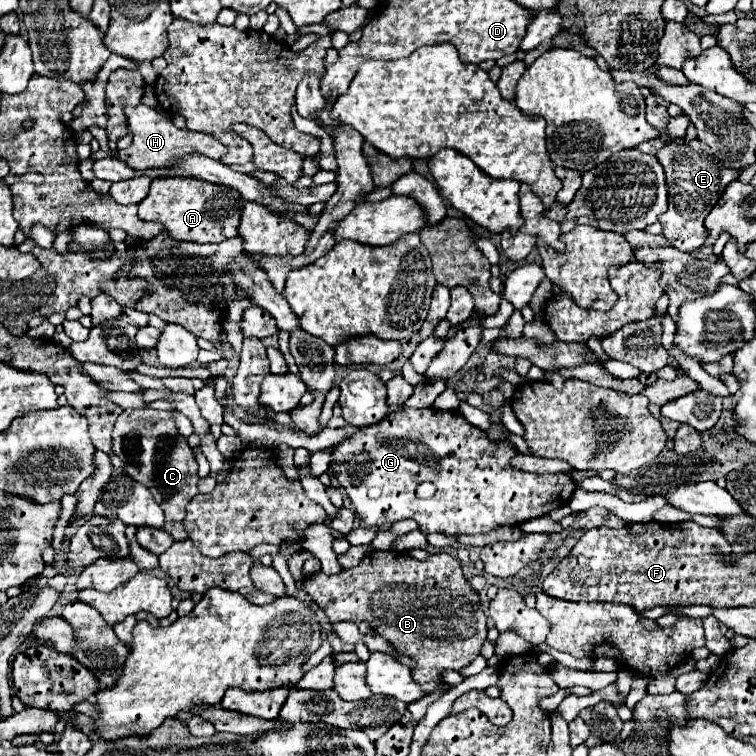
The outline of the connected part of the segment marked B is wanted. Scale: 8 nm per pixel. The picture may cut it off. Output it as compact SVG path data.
M372 550L362 558L356 568L342 570L334 576L328 576L324 572L308 576L302 584L302 590L318 602L330 624L342 620L356 624L368 622L376 634L388 640L400 654L406 654L416 662L411 670L413 680L424 686L424 690L428 692L434 692L440 686L440 672L460 670L468 666L480 654L480 648L486 642L486 614L482 612L478 592L470 588L462 574L460 562L450 554L434 554L426 560L414 560L406 554L396 554L392 550Z

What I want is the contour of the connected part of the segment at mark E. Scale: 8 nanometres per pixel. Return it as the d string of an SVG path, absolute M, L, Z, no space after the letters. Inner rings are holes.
M676 140L656 154L658 162L664 166L668 182L668 210L658 218L662 224L662 234L680 252L696 252L704 246L708 230L704 228L706 214L716 206L722 192L730 182L738 178L738 170L728 170L724 164L710 156L706 146L694 140Z

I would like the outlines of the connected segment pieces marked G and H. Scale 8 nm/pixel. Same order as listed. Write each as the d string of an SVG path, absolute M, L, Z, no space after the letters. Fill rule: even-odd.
M404 408L388 414L376 426L360 428L356 434L344 438L332 448L332 476L348 492L358 516L368 526L412 518L418 522L422 534L482 534L498 526L518 526L526 520L550 514L554 508L568 504L576 484L570 474L528 474L514 470L510 458L518 454L512 442L492 444L480 428L468 424L456 412L442 412L436 408ZM420 482L434 482L436 494L430 500L418 500L416 488Z
M144 104L132 108L126 108L128 118L128 130L132 136L132 146L126 150L118 150L120 158L134 170L148 170L148 168L170 168L172 160L180 160L188 154L202 154L212 160L220 160L226 154L226 148L208 134L196 134L192 130L180 130L172 124L172 118L164 112L156 112L154 108L148 108Z

